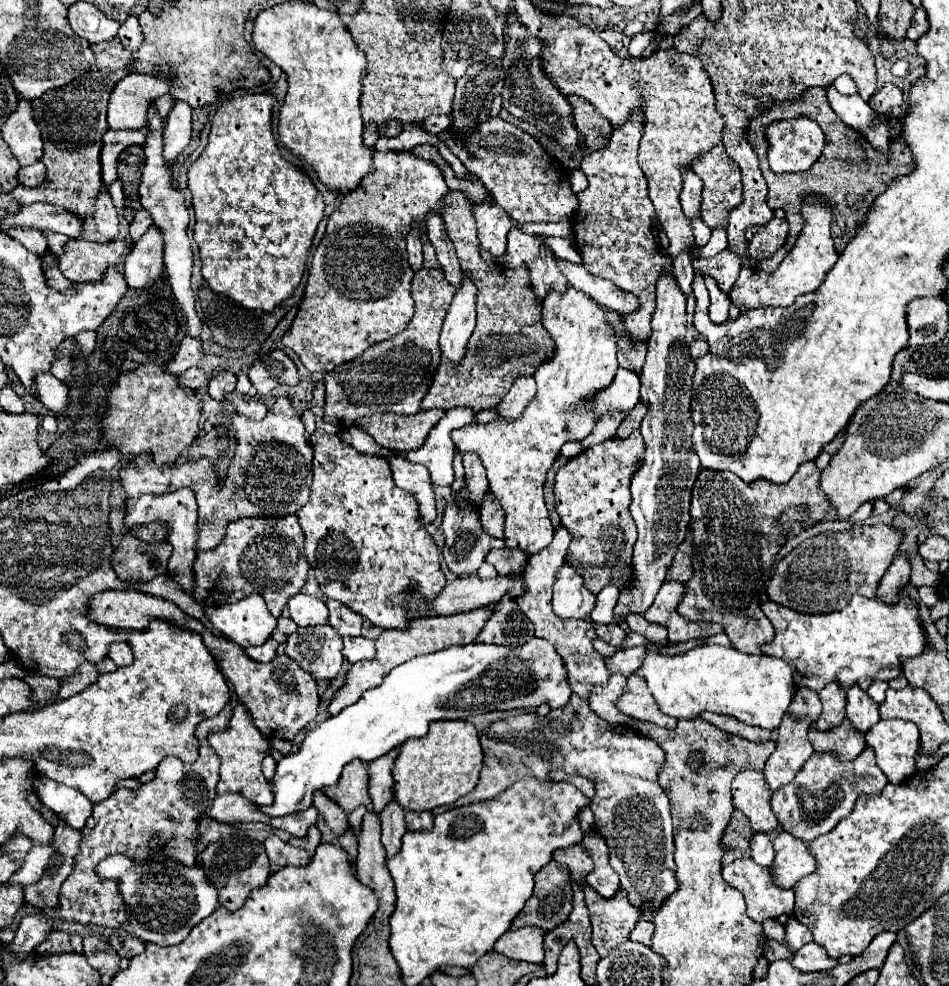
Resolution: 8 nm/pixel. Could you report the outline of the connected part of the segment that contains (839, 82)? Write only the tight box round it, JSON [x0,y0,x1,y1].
[833,76,857,94]

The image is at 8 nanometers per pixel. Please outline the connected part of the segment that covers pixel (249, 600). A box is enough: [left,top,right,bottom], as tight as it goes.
[205,594,277,648]

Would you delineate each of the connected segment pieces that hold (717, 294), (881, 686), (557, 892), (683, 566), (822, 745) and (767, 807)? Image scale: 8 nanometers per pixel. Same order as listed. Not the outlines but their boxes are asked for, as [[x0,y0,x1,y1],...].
[[705,278,729,324],[867,680,887,704],[511,860,571,930],[667,538,693,584],[809,718,867,760],[733,772,779,834]]

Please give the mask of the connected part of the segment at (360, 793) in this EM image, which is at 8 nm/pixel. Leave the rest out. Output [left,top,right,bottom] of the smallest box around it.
[323,760,371,814]

